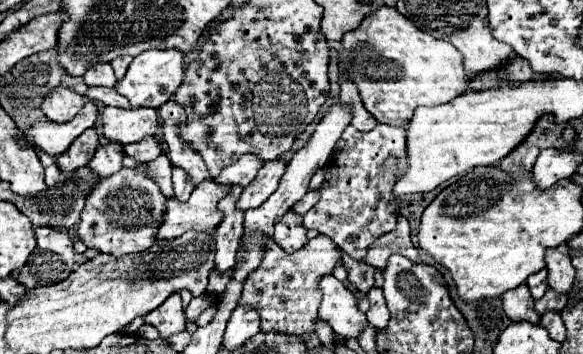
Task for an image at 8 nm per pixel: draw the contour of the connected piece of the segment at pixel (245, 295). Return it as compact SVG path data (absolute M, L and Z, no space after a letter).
M264 236L262 262L244 280L244 290L238 304L252 306L260 314L262 332L280 332L306 338L306 334L314 334L314 326L318 322L318 306L322 298L318 292L318 280L324 274L332 274L332 268L338 262L340 254L328 236L312 238L306 246L292 254L280 250L272 238Z

